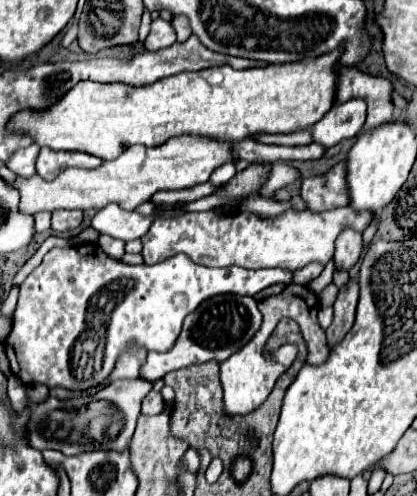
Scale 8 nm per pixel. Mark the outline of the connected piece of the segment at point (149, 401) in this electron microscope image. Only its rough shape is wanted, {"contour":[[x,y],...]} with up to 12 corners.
{"contour":[[150,390],[142,400],[142,414],[160,414],[162,396]]}

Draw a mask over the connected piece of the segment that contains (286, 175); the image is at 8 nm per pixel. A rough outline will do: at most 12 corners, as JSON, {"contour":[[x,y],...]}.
{"contour":[[274,162],[262,196],[276,200],[276,192],[300,180],[300,170]]}

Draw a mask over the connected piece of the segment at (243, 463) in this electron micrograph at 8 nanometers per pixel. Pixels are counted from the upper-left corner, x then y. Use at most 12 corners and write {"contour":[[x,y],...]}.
{"contour":[[238,458],[232,476],[244,480],[250,472],[250,460]]}

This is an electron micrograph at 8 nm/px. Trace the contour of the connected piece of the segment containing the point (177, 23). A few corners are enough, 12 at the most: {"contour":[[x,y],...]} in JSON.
{"contour":[[174,16],[178,42],[186,42],[192,30],[186,16]]}

